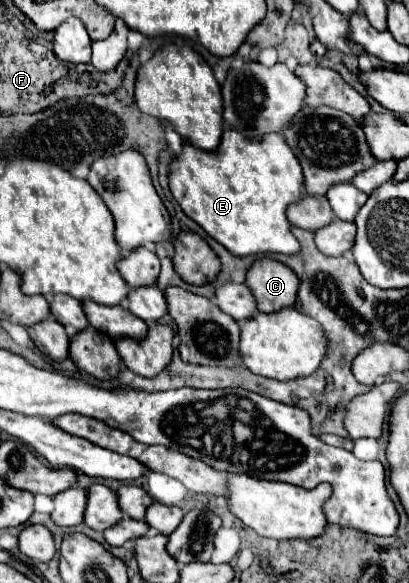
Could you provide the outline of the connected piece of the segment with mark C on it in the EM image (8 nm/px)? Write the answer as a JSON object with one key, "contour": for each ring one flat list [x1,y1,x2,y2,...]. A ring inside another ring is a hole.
{"contour":[[272,259,256,261,246,275,246,285,252,289,262,313,294,307,298,301,300,279,286,265]]}

